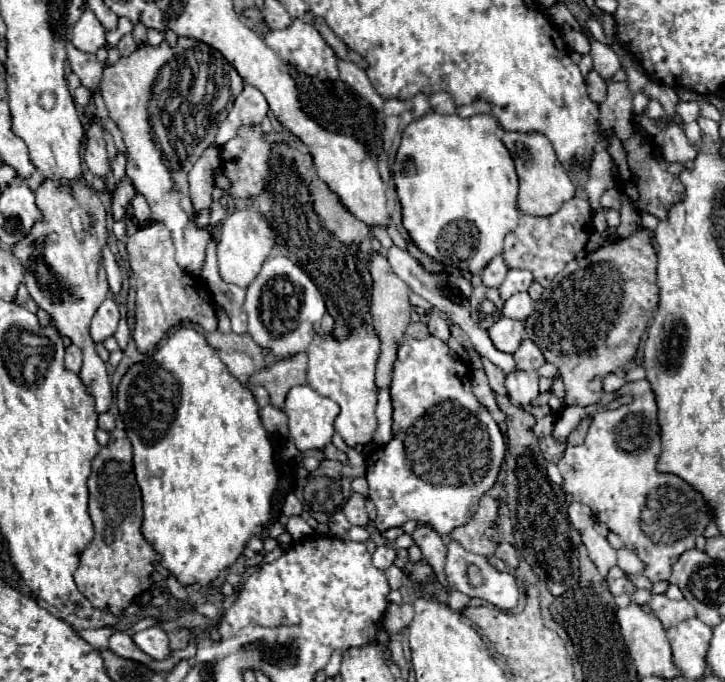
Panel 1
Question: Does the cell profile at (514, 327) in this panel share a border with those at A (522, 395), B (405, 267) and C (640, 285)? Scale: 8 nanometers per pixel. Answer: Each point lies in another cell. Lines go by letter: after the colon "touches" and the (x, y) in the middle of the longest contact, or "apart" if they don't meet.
A: apart
B: touches (496, 347)
C: touches (524, 328)

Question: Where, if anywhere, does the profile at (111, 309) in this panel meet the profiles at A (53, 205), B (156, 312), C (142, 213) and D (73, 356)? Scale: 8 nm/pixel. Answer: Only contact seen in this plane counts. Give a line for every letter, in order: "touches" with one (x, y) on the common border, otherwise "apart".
A: touches (92, 318)
B: apart
C: apart
D: apart

